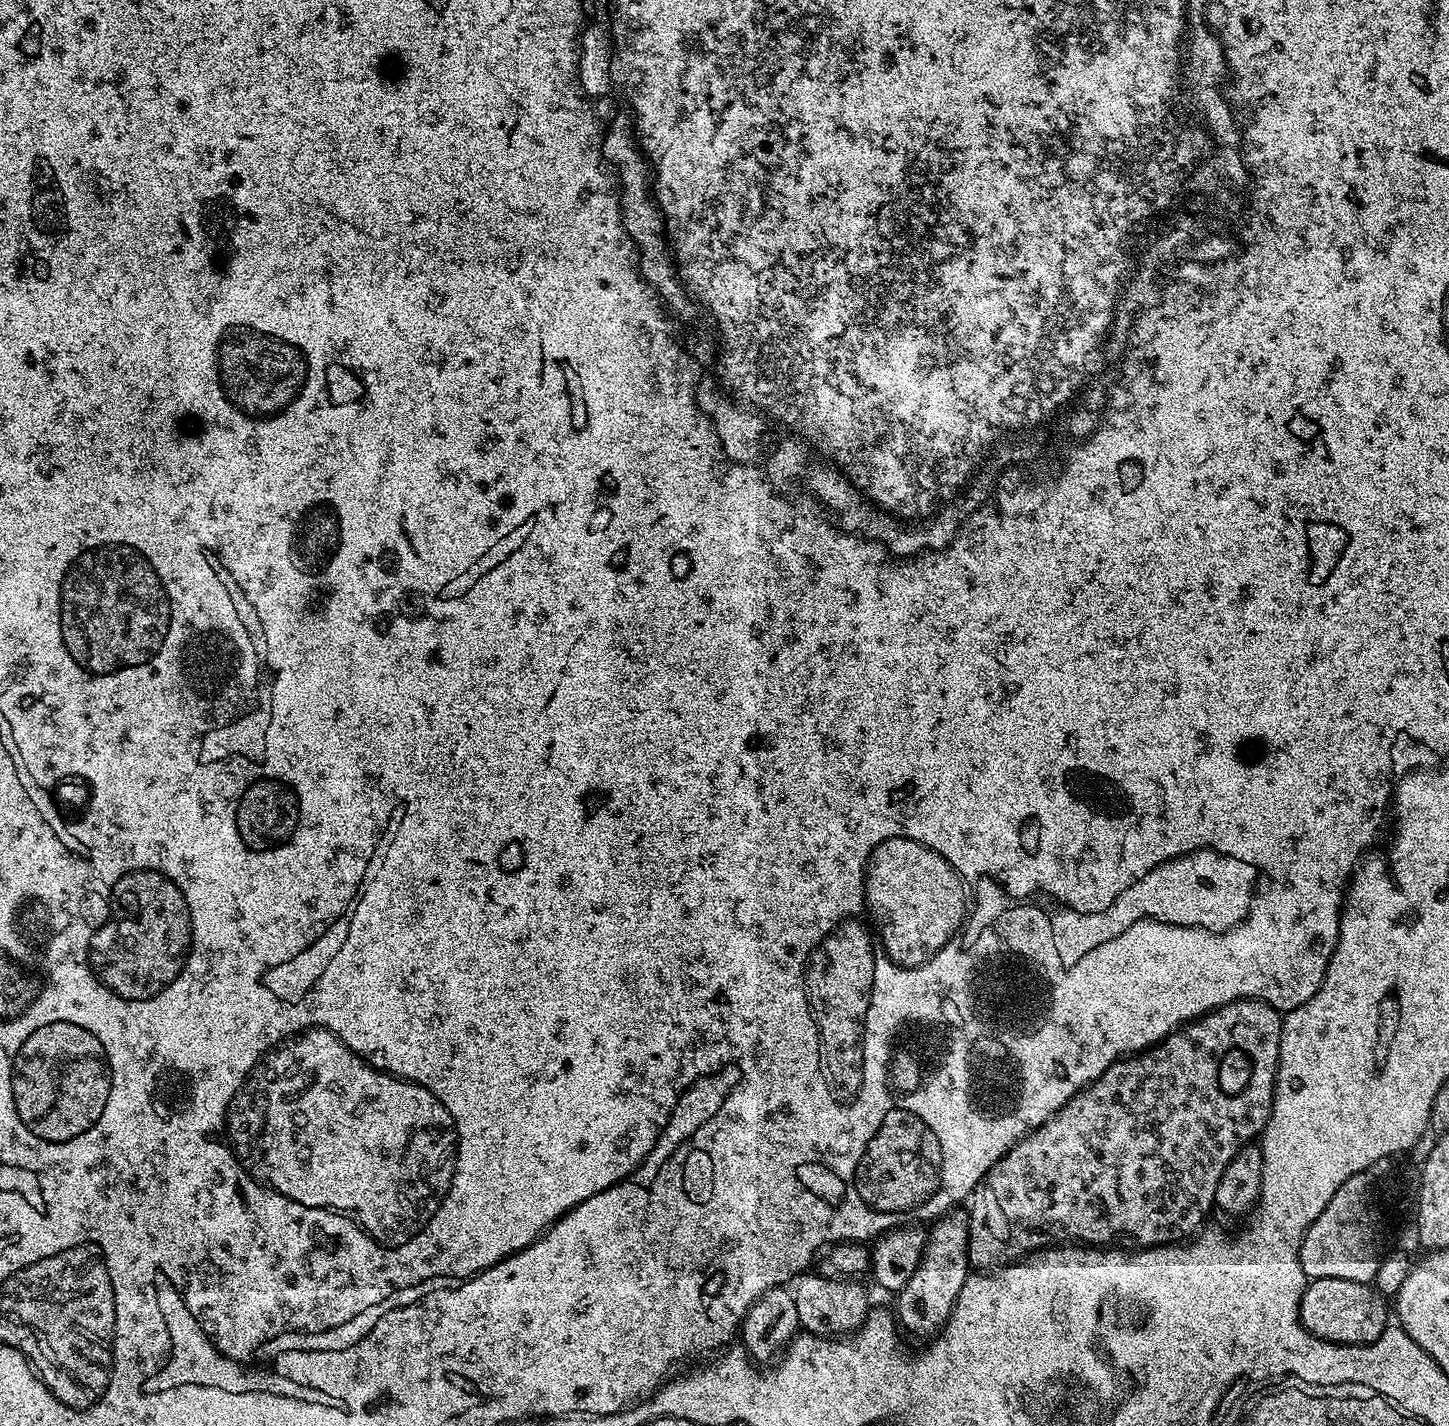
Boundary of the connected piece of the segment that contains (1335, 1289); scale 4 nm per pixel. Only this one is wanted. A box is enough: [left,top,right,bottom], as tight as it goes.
[1300,1278,1390,1344]

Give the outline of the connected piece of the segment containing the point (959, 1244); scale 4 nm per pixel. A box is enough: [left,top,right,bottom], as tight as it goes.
[898,1210,970,1333]

